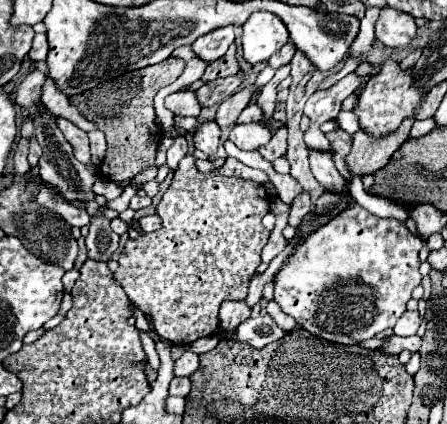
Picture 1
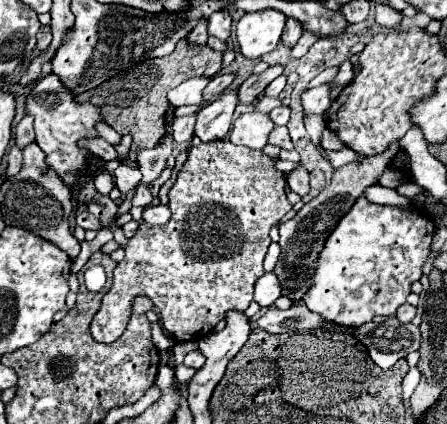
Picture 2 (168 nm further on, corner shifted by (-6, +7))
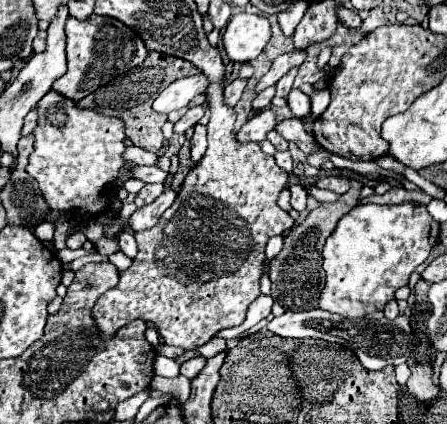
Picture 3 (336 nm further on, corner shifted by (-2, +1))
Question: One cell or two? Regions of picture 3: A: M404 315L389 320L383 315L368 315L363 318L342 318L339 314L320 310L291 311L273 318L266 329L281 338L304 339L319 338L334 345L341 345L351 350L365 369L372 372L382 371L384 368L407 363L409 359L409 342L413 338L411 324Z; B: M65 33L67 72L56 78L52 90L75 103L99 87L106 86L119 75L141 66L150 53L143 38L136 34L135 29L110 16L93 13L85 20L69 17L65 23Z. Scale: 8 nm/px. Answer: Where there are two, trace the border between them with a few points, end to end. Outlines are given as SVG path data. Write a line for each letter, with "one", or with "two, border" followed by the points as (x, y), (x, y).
A: one
B: one

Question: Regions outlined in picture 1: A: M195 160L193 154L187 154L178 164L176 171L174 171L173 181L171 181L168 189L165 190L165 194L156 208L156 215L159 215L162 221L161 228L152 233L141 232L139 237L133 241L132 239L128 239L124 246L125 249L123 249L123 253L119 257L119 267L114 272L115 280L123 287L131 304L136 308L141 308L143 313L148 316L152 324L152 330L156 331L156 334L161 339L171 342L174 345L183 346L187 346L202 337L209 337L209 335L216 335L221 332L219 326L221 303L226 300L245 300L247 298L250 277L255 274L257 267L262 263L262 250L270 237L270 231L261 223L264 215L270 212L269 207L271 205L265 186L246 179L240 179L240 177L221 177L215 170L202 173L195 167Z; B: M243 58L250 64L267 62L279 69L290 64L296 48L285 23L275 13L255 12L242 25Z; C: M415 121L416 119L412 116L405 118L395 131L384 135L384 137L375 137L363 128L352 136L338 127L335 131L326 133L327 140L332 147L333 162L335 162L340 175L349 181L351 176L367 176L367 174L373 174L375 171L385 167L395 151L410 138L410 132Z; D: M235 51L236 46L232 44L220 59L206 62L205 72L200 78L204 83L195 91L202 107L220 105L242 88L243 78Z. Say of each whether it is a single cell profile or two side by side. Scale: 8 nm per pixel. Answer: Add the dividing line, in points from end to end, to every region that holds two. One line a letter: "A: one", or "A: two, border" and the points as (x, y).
A: one
B: two, border (289, 42), (285, 43), (266, 61)
C: two, border (352, 136), (351, 148), (345, 158), (351, 175)
D: two, border (240, 74), (224, 76), (204, 82)

